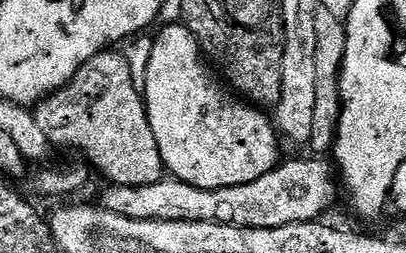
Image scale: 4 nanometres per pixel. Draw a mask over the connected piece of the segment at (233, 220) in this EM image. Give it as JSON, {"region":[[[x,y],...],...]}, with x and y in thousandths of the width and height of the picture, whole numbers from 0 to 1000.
{"region":[[[707,636],[645,692],[645,708],[586,739],[500,747],[431,708],[369,723],[360,739],[276,731],[259,755],[251,810],[266,838],[310,866],[537,881],[589,905],[672,905],[796,862],[796,842],[828,794],[833,700],[820,640]]]}

